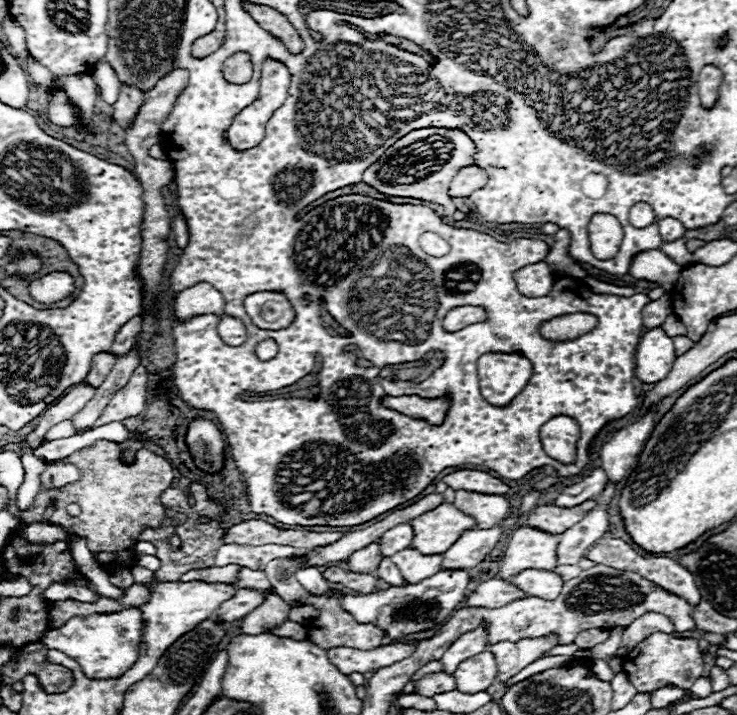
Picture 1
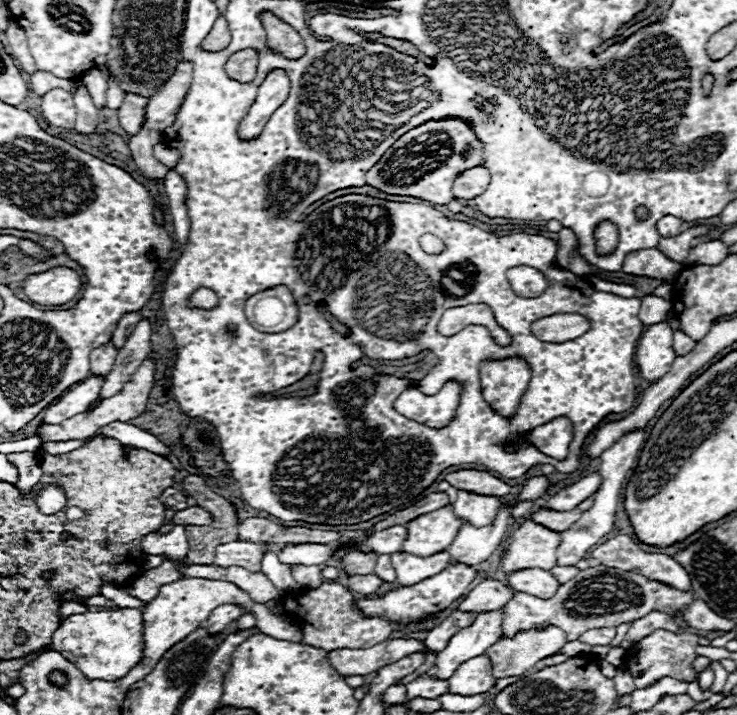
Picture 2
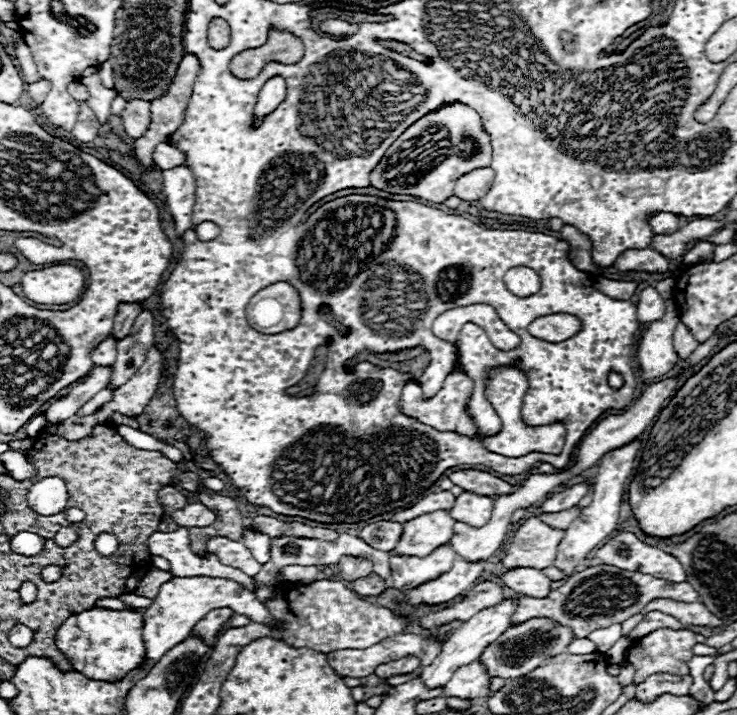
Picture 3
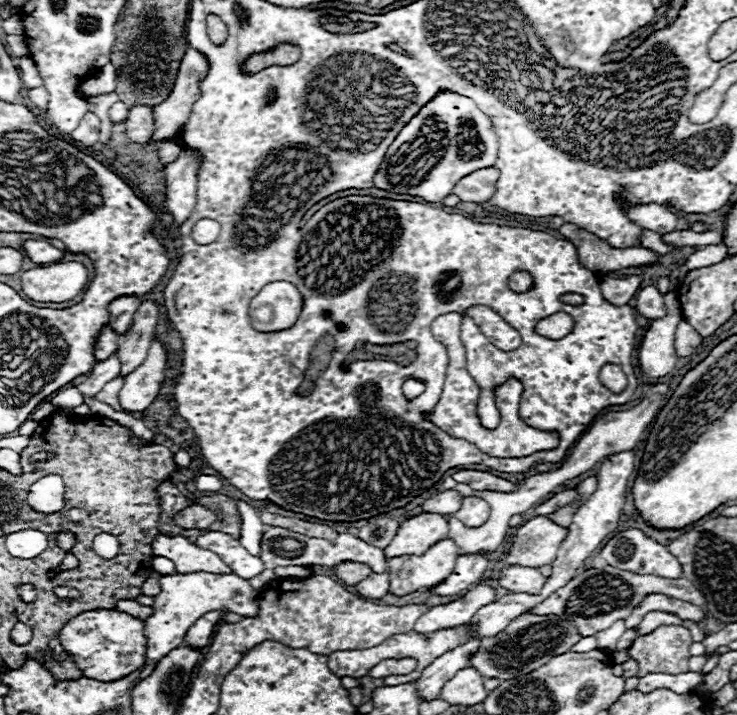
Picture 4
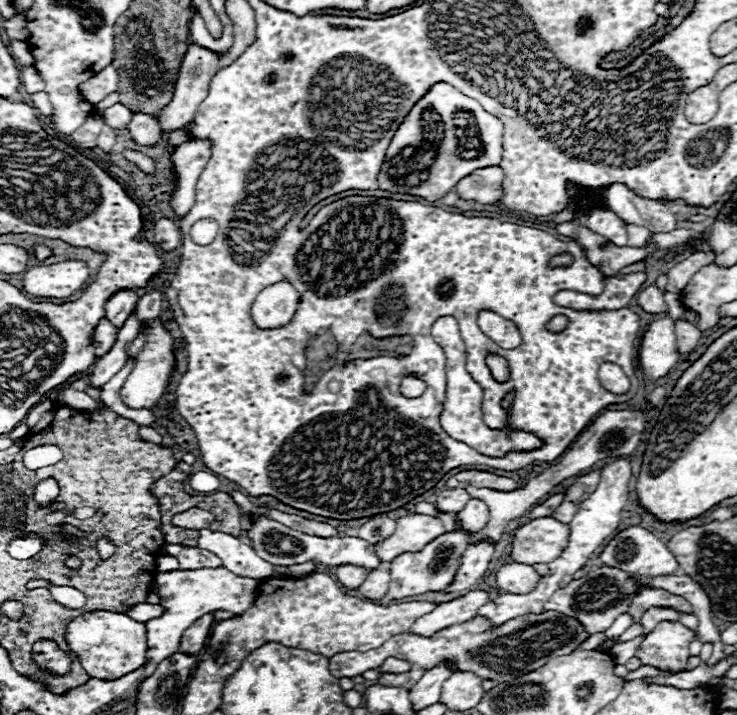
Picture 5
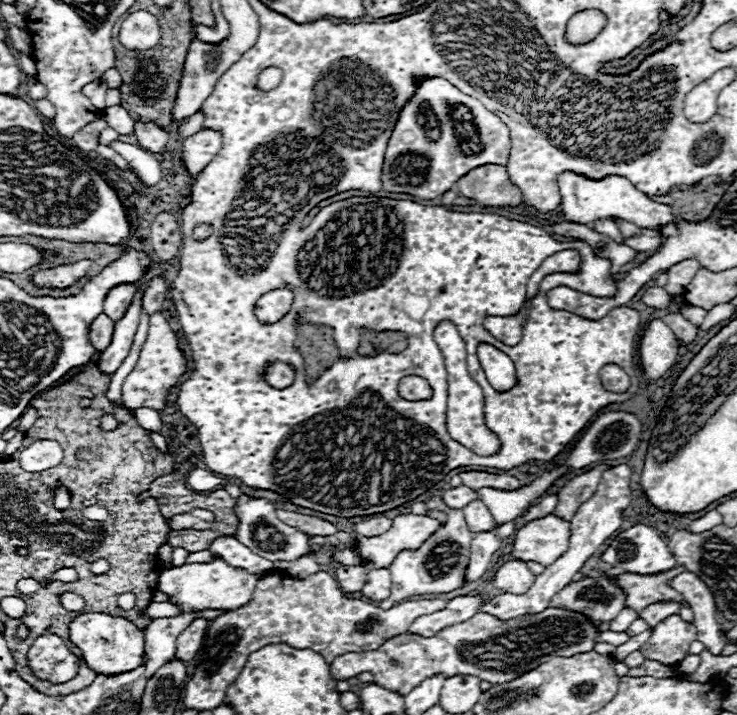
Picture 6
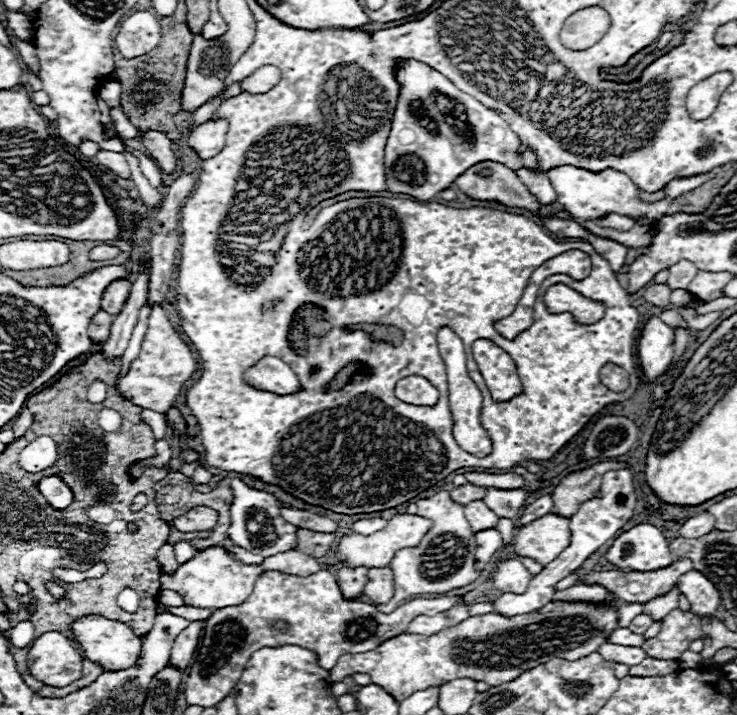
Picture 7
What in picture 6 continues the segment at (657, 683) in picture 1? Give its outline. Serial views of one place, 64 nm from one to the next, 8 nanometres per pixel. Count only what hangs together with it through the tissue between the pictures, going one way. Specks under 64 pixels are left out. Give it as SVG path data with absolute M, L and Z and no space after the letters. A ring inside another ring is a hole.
M670 616L662 620L648 642L640 648L646 660L656 660L664 666L678 666L688 654L690 642L696 640L696 626L686 624L680 616Z

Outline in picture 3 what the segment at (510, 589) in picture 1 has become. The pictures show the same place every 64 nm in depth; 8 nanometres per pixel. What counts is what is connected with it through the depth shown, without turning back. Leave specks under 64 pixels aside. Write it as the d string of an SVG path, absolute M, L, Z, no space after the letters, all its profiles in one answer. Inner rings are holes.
M480 582L478 586L474 586L474 590L470 590L462 602L444 608L440 612L434 612L426 618L420 620L420 626L424 628L434 628L438 624L450 622L450 620L468 620L472 618L476 612L484 610L484 608L492 608L494 604L500 604L504 600L504 592L502 586L496 582Z

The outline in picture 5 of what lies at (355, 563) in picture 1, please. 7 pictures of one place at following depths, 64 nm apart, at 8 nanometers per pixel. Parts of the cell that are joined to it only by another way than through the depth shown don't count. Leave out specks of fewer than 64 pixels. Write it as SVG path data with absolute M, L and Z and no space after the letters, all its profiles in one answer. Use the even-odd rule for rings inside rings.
M342 564L336 568L336 580L346 586L346 588L358 588L368 576L368 568L362 566L352 566L352 564Z

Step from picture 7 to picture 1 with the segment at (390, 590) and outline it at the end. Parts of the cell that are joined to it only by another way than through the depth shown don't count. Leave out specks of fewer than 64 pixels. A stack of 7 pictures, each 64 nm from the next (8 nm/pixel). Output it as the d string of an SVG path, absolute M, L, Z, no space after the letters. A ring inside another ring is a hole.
M330 566L324 570L324 578L330 580L330 582L338 582L350 590L356 590L356 592L372 592L374 590L374 584L376 584L376 576L372 574L358 574L358 572L350 572L350 570L344 570L344 568L338 568L338 566Z

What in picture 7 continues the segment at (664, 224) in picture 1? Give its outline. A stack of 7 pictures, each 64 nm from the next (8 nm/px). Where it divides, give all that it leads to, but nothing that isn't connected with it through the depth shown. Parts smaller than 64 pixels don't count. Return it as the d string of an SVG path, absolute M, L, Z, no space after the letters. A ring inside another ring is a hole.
M560 166L550 170L550 180L554 184L554 190L558 192L558 202L564 206L564 210L574 218L574 220L598 220L604 218L608 214L620 214L620 216L628 216L628 218L646 218L648 224L654 224L656 220L662 220L668 214L668 206L678 194L684 194L700 184L704 184L706 180L710 180L716 172L708 172L708 174L700 174L700 176L692 176L692 178L678 178L672 180L664 186L663 191L666 197L660 202L644 202L638 196L638 188L634 186L634 182L616 170L604 170L604 172L586 172L582 168L574 168L574 166Z

